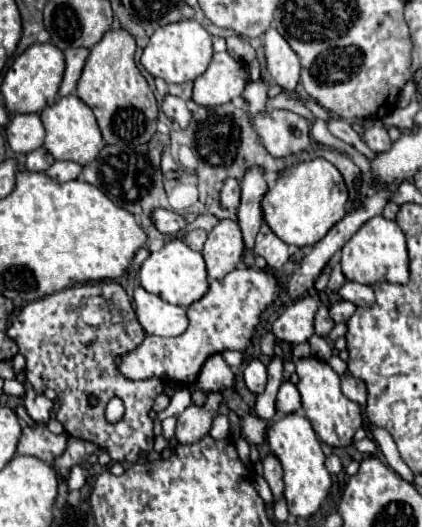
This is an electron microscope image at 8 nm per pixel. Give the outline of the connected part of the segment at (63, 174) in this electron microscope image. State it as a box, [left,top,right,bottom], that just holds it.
[46,161,82,183]

